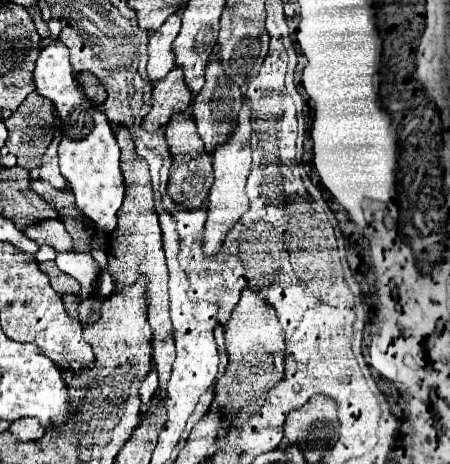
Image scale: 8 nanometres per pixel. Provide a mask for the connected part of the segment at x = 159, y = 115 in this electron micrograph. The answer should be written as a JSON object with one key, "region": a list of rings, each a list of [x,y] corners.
{"region":[[[172,68],[168,72],[168,76],[154,82],[152,104],[150,104],[150,112],[144,116],[144,120],[140,124],[142,130],[156,132],[158,128],[166,126],[166,122],[174,114],[184,112],[190,102],[192,102],[192,98],[190,98],[190,92],[186,90],[182,70]]]}

